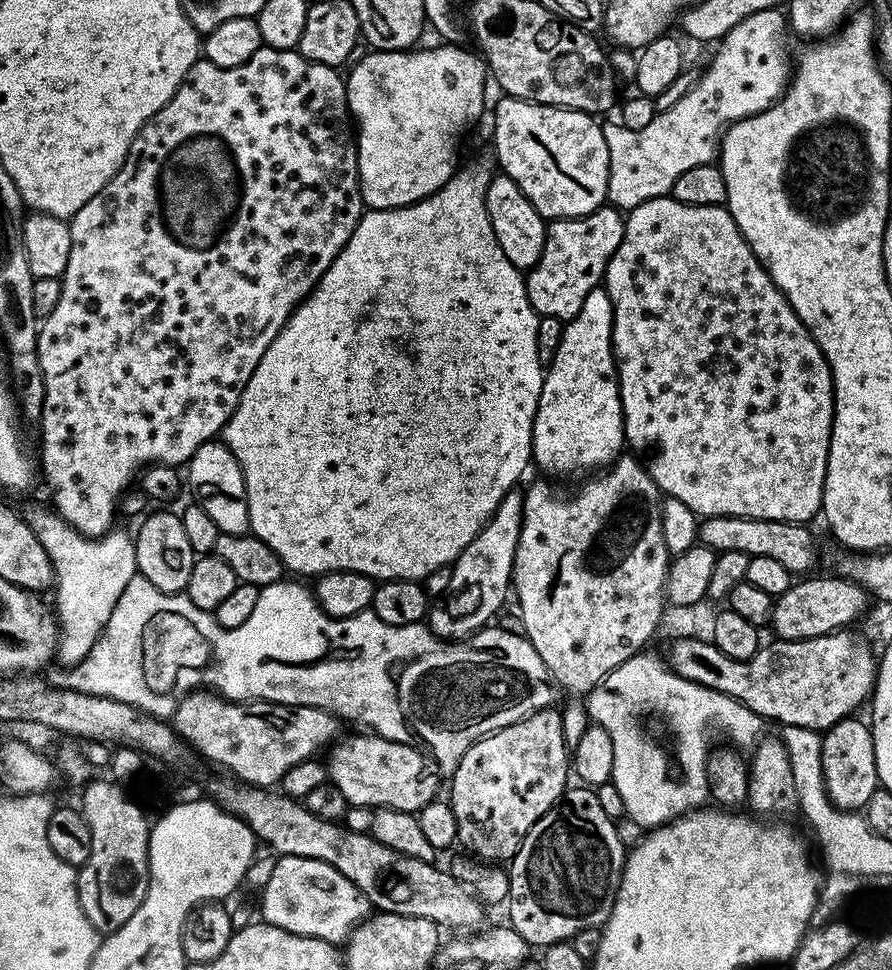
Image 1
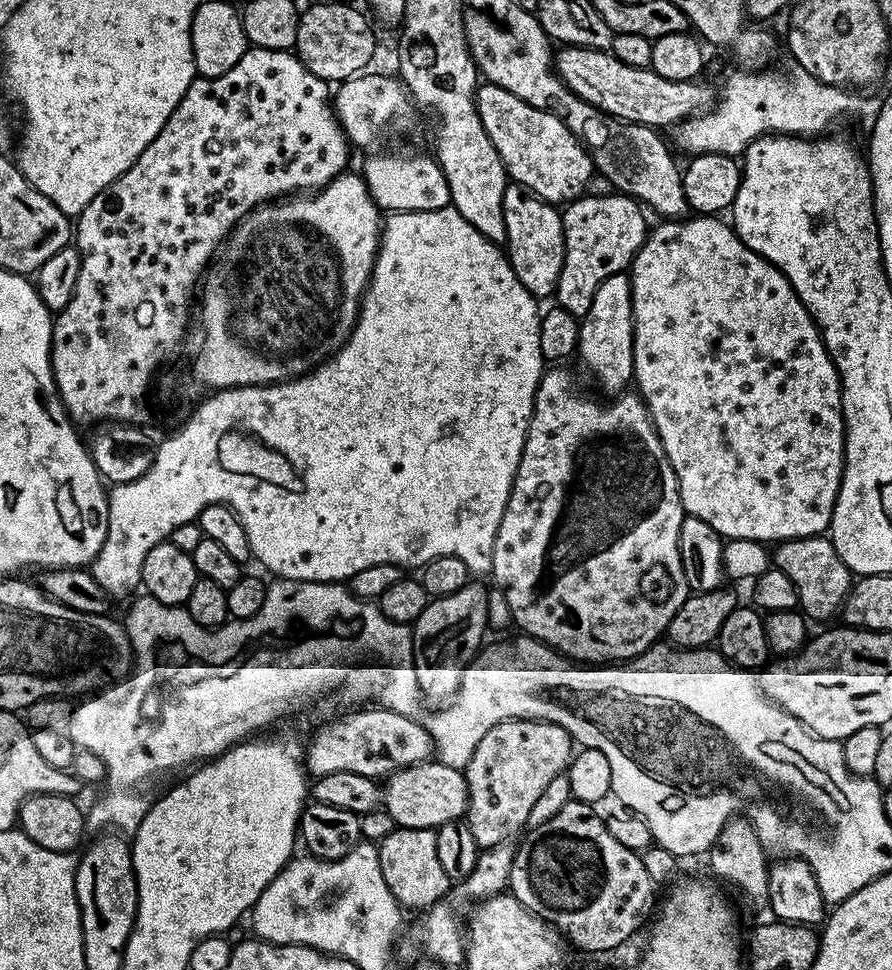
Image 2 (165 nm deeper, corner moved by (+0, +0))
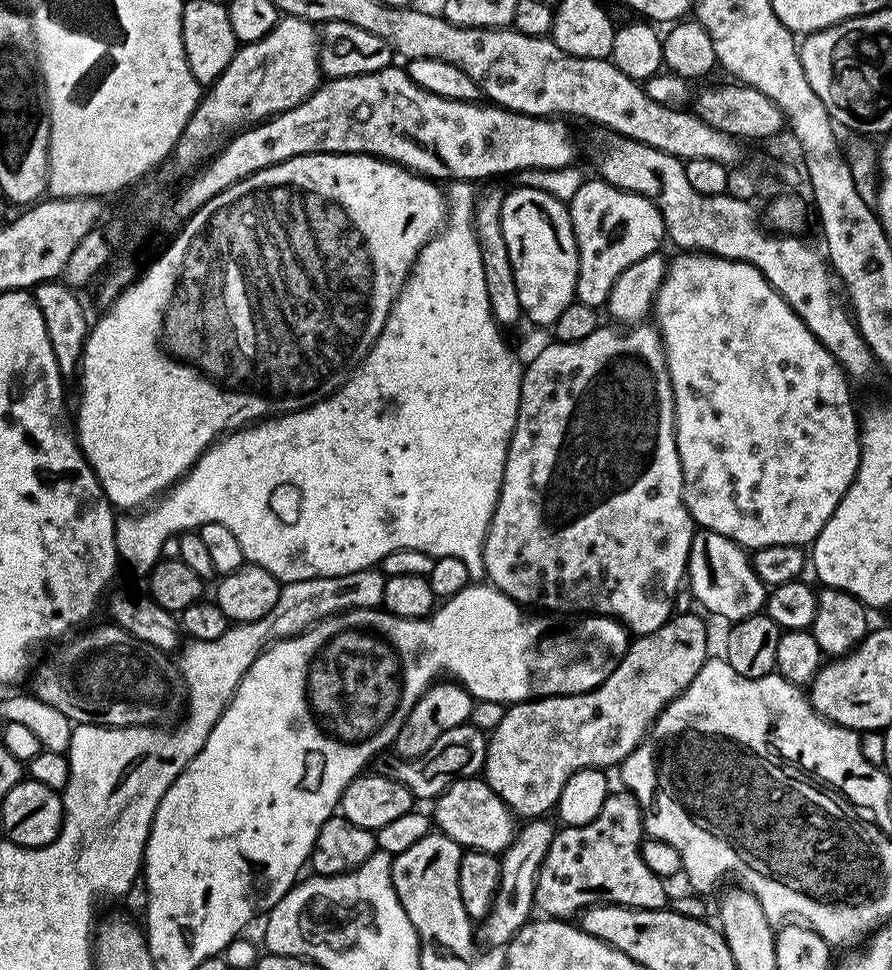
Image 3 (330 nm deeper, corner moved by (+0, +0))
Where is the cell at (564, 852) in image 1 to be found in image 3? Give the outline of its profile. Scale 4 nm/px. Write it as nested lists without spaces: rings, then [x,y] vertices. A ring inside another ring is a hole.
[[[620,790],[620,793],[610,794],[606,798],[606,802],[602,806],[602,810],[598,814],[598,818],[594,818],[594,822],[590,822],[586,826],[574,826],[573,828],[564,826],[555,833],[553,842],[550,848],[546,851],[544,861],[541,862],[540,869],[537,870],[536,876],[536,892],[535,892],[535,907],[541,908],[541,913],[544,913],[550,918],[572,918],[584,911],[586,908],[592,908],[595,904],[621,904],[627,908],[663,908],[669,903],[670,895],[664,889],[665,881],[658,875],[654,874],[654,870],[650,870],[650,866],[646,866],[646,862],[640,853],[640,845],[645,839],[646,833],[644,830],[644,813],[640,811],[640,804],[632,797],[632,793],[627,790]]]

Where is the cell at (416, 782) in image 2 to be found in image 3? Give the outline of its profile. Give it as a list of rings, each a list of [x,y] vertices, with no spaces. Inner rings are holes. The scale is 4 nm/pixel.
[[[483,778],[455,780],[442,795],[436,797],[434,807],[435,827],[444,835],[454,838],[454,842],[465,849],[503,854],[516,839],[518,824],[515,824],[517,821],[512,809],[504,805],[502,798],[498,798],[494,790],[490,790]]]

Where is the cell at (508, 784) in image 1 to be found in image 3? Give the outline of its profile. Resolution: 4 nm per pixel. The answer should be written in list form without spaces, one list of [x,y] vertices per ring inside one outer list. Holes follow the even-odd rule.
[[[684,612],[673,615],[671,620],[667,620],[662,626],[658,626],[658,630],[654,630],[645,636],[636,636],[631,641],[626,650],[626,654],[617,664],[616,669],[609,674],[597,688],[591,688],[588,692],[579,692],[573,696],[541,696],[534,700],[525,700],[523,704],[511,705],[505,711],[504,717],[498,722],[496,728],[491,729],[490,735],[487,737],[488,749],[486,750],[486,762],[482,778],[490,786],[490,790],[494,790],[494,794],[498,794],[498,798],[502,798],[502,802],[507,808],[512,809],[517,817],[524,816],[525,821],[532,821],[537,818],[544,818],[555,809],[558,798],[562,794],[562,786],[566,786],[566,782],[578,770],[583,768],[599,768],[601,770],[612,770],[624,763],[624,759],[631,754],[643,742],[648,734],[649,728],[655,722],[660,711],[668,705],[678,694],[682,694],[682,690],[686,690],[686,686],[690,686],[690,682],[694,682],[694,678],[698,674],[698,670],[702,670],[702,666],[710,659],[708,652],[708,628],[704,625],[705,617],[703,615],[695,616],[692,612]]]

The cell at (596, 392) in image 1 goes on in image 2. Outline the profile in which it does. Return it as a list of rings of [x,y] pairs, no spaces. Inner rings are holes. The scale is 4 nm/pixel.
[[[624,272],[610,274],[596,287],[594,298],[590,302],[590,310],[580,320],[580,333],[576,347],[578,360],[584,363],[584,368],[608,391],[608,394],[620,394],[624,388],[633,383],[632,367],[634,366],[634,350],[632,349],[632,281]]]

